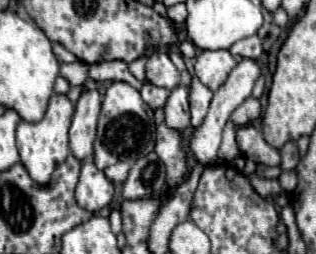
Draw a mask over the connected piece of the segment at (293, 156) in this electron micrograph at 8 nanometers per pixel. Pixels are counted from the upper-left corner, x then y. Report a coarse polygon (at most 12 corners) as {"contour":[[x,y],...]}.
{"contour":[[289,142],[281,150],[281,170],[299,164],[297,144]]}

